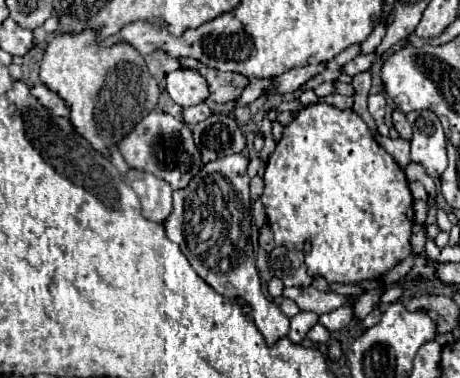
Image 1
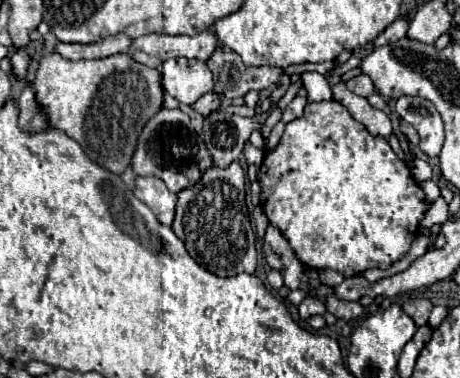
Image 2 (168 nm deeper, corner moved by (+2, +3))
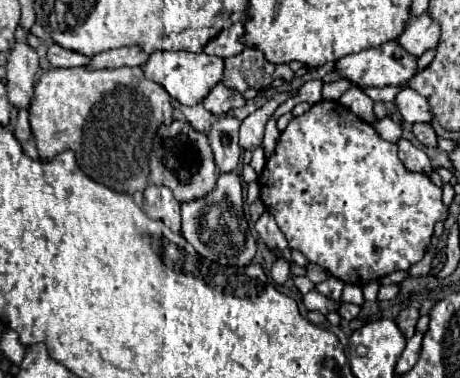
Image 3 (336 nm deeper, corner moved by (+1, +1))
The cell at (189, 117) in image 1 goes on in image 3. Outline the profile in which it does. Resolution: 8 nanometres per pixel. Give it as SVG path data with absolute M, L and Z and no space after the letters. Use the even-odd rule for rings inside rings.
M219 83L217 87L213 87L213 91L203 99L203 107L207 111L211 111L213 115L225 115L227 111L231 111L233 107L241 107L245 105L243 95L227 89L223 83Z

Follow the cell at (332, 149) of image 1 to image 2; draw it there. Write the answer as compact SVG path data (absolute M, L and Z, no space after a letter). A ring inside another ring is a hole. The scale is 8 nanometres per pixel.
M334 99L308 103L304 115L286 125L280 145L264 155L258 183L262 187L260 205L266 217L284 233L298 259L310 269L334 269L344 277L362 275L370 267L388 269L406 257L418 235L420 221L432 205L388 141L372 135Z

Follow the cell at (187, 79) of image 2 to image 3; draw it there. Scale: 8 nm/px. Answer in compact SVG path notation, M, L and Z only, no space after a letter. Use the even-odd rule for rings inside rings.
M155 51L153 55L149 55L143 71L147 79L163 85L165 91L181 105L197 105L223 79L223 59L189 51Z

